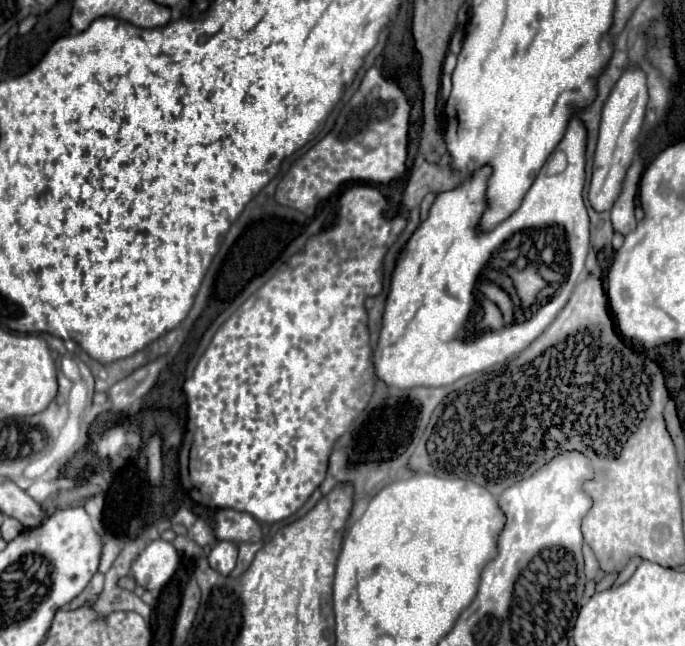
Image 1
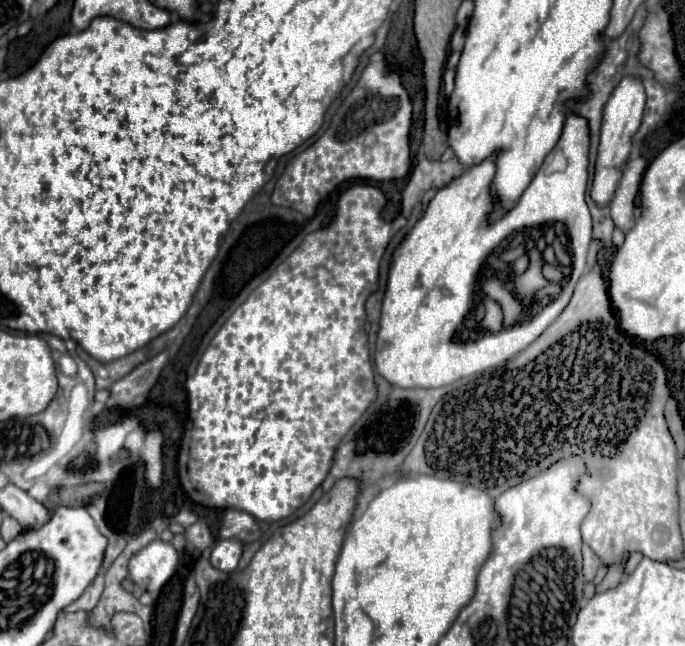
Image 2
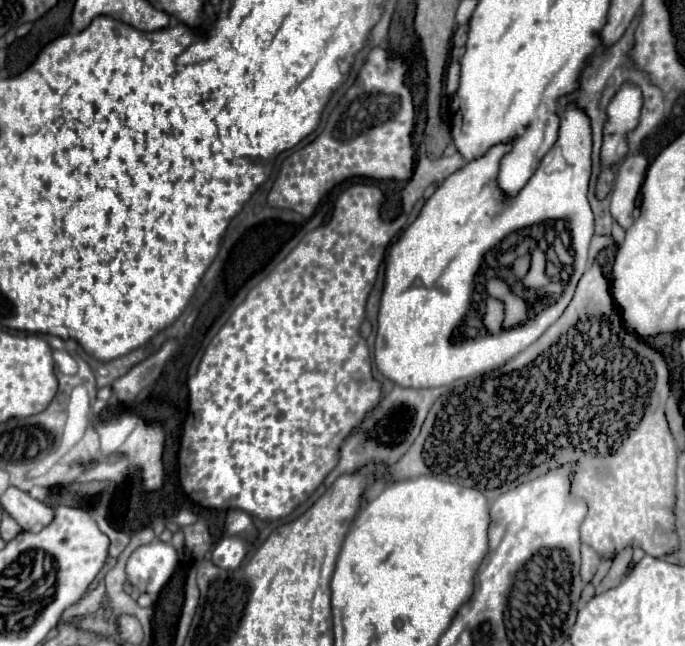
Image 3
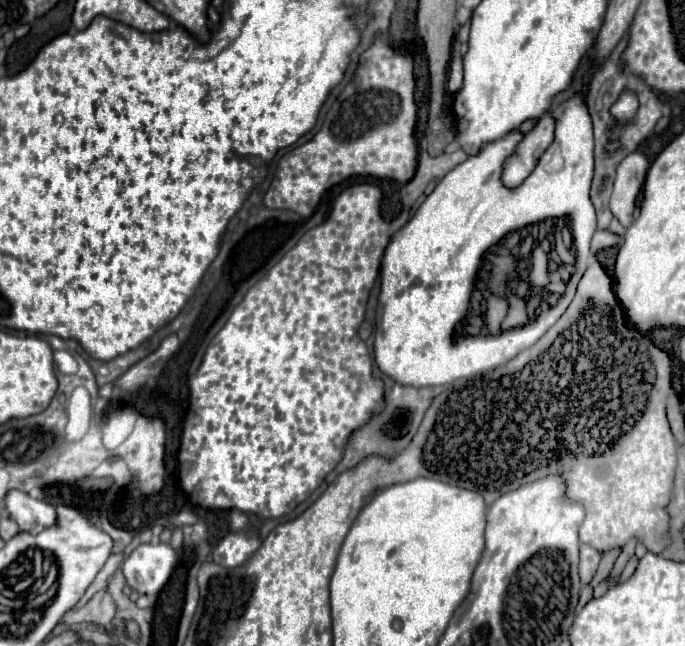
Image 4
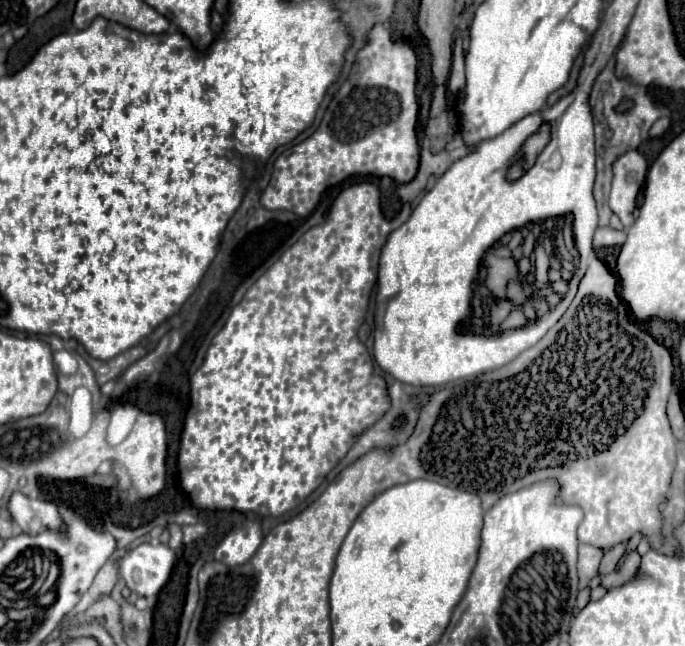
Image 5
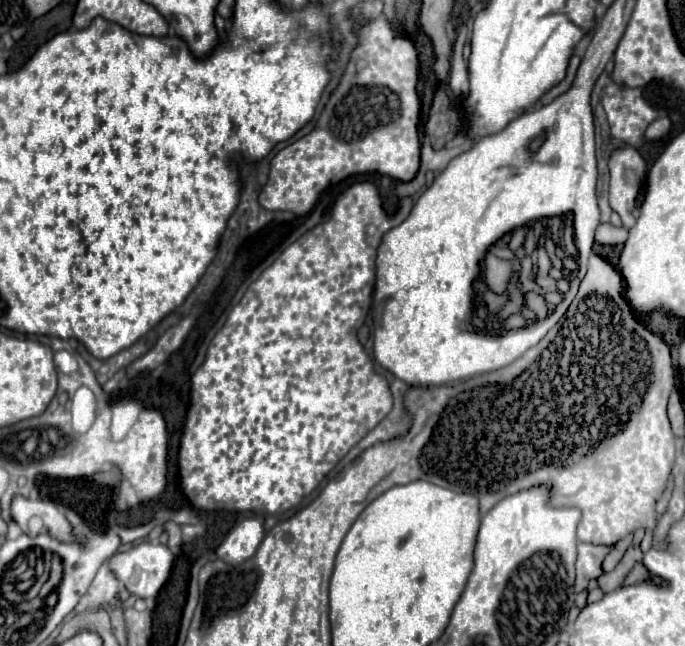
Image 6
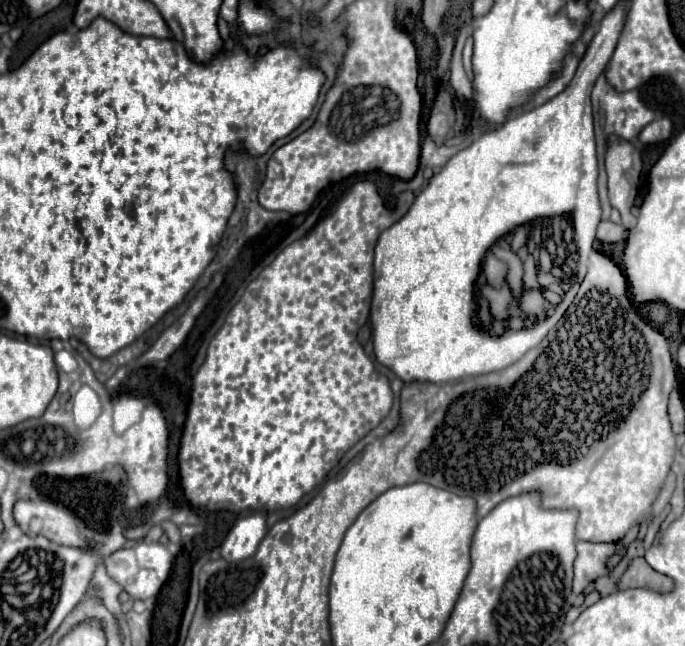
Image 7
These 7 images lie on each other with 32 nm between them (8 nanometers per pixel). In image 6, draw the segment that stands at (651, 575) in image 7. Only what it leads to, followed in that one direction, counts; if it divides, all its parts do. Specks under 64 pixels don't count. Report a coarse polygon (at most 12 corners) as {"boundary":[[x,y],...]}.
{"boundary":[[642,562],[634,566],[624,584],[636,584],[652,576],[646,572]]}

